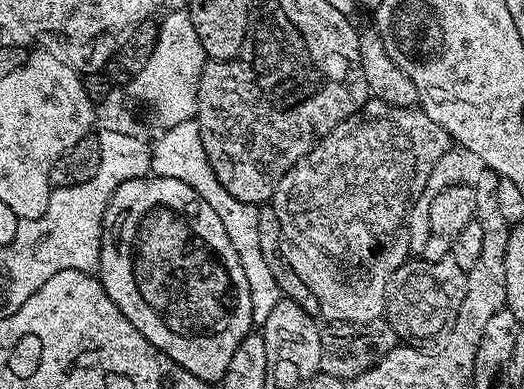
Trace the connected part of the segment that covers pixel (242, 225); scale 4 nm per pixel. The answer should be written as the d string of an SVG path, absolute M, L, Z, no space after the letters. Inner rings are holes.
M196 120L175 124L160 131L161 139L153 146L152 173L159 178L183 180L195 192L202 194L219 212L219 220L223 220L223 228L227 232L227 240L231 240L231 248L235 248L235 256L239 256L239 264L243 264L243 273L247 276L247 288L251 292L251 316L254 327L264 327L267 316L271 316L271 308L281 301L283 295L279 284L275 284L275 276L271 276L271 268L267 268L267 260L263 260L263 251L259 245L259 209L254 203L235 200L219 184L211 164L207 160L207 152L203 148L201 126Z

